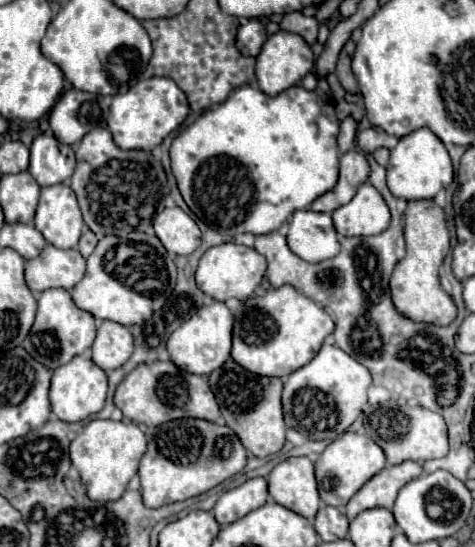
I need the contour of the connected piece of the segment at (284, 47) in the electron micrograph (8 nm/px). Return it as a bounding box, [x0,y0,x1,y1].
[256,31,314,95]

